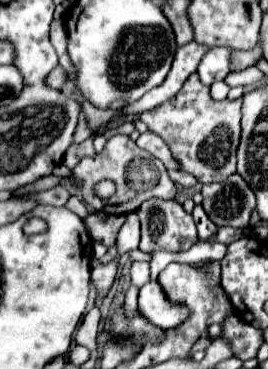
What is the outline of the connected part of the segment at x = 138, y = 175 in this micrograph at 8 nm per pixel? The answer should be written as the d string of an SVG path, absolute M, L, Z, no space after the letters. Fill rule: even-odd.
M112 136L108 140L108 144L104 146L102 152L98 152L94 158L82 158L78 162L78 166L74 168L74 178L82 180L82 196L84 202L88 206L92 206L94 210L100 212L108 212L108 214L126 214L126 212L134 212L138 210L138 206L144 200L150 198L162 198L162 200L172 200L176 196L176 184L170 180L166 168L160 164L158 168L158 160L152 156L142 154L136 144L128 138L128 136ZM100 180L112 180L116 184L116 192L110 198L100 198L96 196L96 184Z

